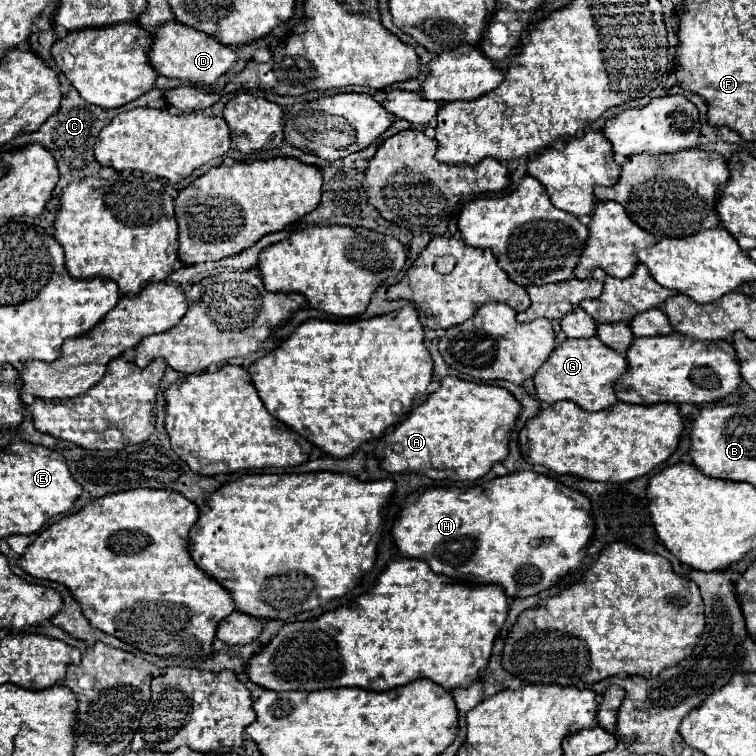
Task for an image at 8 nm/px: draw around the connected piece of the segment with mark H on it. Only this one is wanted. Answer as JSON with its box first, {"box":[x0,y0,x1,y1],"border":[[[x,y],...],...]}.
{"box":[393,470,595,598],"border":[[[531,470],[513,472],[493,478],[473,488],[421,488],[415,490],[403,504],[403,510],[393,524],[393,538],[399,552],[407,558],[417,558],[429,564],[437,574],[475,584],[501,584],[511,598],[535,596],[543,590],[555,588],[583,564],[587,544],[595,532],[591,500],[579,490],[535,474]]]}

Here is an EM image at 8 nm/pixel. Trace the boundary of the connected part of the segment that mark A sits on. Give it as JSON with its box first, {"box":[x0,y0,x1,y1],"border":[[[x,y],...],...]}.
{"box":[375,378,521,480],"border":[[[443,378],[437,392],[429,394],[407,420],[403,420],[391,434],[385,434],[375,448],[375,458],[385,472],[417,472],[433,480],[477,480],[485,476],[495,462],[503,462],[509,454],[509,436],[521,414],[521,402],[505,388],[491,384],[477,384],[459,378]]]}

